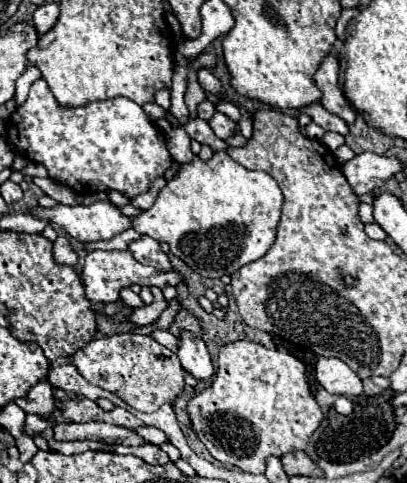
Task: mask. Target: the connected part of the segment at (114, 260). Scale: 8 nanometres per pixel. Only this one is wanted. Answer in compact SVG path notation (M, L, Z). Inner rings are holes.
M91 251L85 257L85 265L83 265L83 285L85 285L85 295L91 301L103 301L103 303L111 303L119 299L121 289L131 287L131 285L149 285L149 287L165 287L165 285L177 285L181 281L181 275L175 271L159 271L151 265L143 265L139 261L135 261L135 257L131 255L131 251Z

